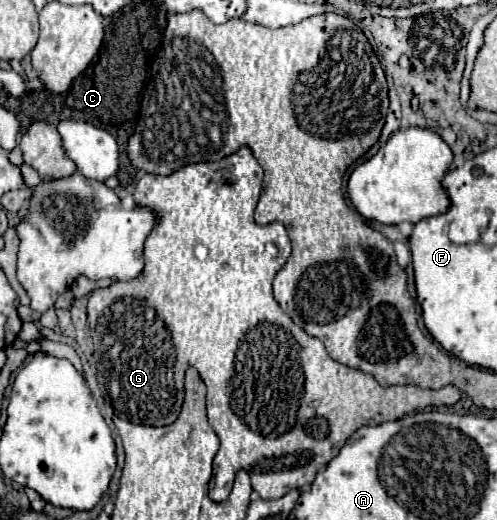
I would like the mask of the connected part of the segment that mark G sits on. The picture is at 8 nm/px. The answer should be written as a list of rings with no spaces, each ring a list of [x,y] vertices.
[[[240,148],[238,152],[234,152],[232,156],[222,158],[220,162],[190,164],[190,166],[180,168],[178,172],[174,172],[170,176],[144,174],[140,178],[138,186],[136,186],[134,200],[136,200],[136,204],[152,208],[156,212],[156,216],[158,216],[158,222],[156,222],[154,230],[150,232],[150,236],[144,242],[146,266],[144,266],[144,272],[142,272],[142,282],[140,282],[140,278],[130,280],[126,284],[124,282],[112,282],[112,286],[108,286],[104,290],[94,290],[90,294],[90,298],[88,298],[88,324],[90,324],[90,332],[92,332],[94,362],[96,362],[96,370],[98,370],[100,392],[102,392],[102,398],[112,406],[114,416],[118,416],[120,420],[128,420],[132,424],[144,424],[144,426],[168,426],[168,424],[172,424],[178,418],[182,400],[184,400],[184,372],[188,370],[188,366],[194,366],[200,372],[200,376],[206,382],[207,388],[206,408],[208,421],[210,426],[214,428],[216,436],[220,438],[220,450],[218,450],[216,458],[213,460],[213,474],[208,489],[209,497],[214,502],[218,502],[218,504],[228,498],[228,494],[232,490],[234,476],[236,476],[238,470],[246,470],[252,476],[252,488],[260,494],[260,498],[264,498],[264,500],[282,498],[292,488],[310,486],[314,482],[318,470],[324,468],[338,454],[338,450],[344,446],[344,442],[360,426],[378,426],[382,422],[398,420],[406,412],[422,410],[422,408],[428,408],[428,406],[448,406],[448,404],[456,404],[460,400],[460,394],[458,394],[458,390],[454,386],[444,386],[440,390],[424,390],[420,386],[382,388],[374,380],[374,376],[364,374],[364,372],[354,370],[354,368],[348,368],[348,366],[332,360],[318,338],[308,336],[300,326],[296,326],[292,322],[292,318],[288,314],[282,312],[282,308],[278,306],[278,302],[272,296],[272,280],[274,280],[276,272],[286,264],[286,260],[290,256],[290,238],[288,238],[286,228],[282,224],[278,224],[278,222],[268,224],[268,226],[258,226],[254,222],[254,208],[256,208],[258,198],[260,198],[262,178],[264,178],[262,166],[256,162],[250,148]]]

